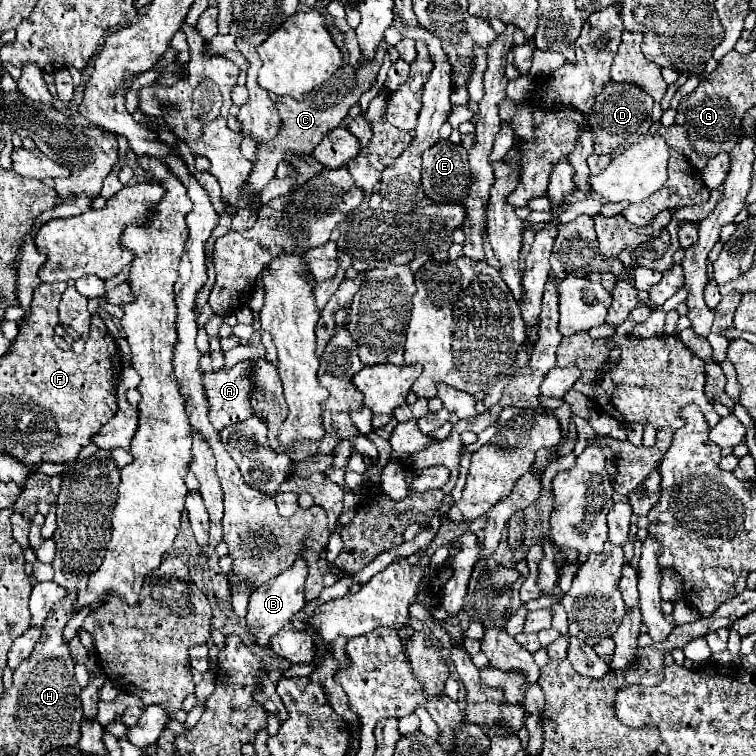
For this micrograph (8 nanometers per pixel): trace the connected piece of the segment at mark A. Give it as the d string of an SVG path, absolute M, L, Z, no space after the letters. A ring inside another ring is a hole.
M244 360L228 370L214 370L204 374L204 388L210 402L210 422L214 428L248 420L254 410L250 406L250 392L254 378L250 376L252 362Z

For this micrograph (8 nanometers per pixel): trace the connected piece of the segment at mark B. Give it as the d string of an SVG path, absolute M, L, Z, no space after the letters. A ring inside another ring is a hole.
M296 558L296 562L284 570L284 574L278 574L274 580L262 584L250 598L248 604L248 614L246 614L246 624L248 624L248 632L252 636L256 636L256 642L272 654L272 650L268 650L268 638L272 638L272 634L276 634L276 630L280 630L280 626L288 624L290 618L300 612L306 604L306 596L304 596L304 582L308 576L308 566L304 562L304 558Z

